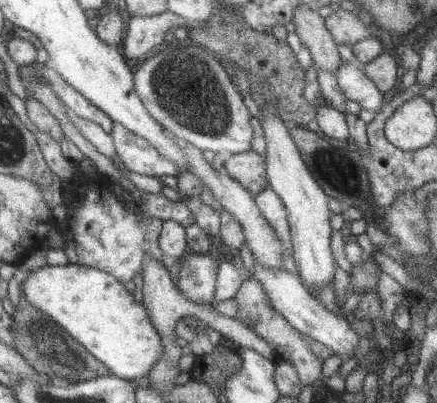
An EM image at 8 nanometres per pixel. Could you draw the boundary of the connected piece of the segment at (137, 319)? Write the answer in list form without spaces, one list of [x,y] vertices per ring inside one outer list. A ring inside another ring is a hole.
[[[46,264],[37,271],[32,271],[21,282],[21,292],[40,313],[68,331],[94,358],[98,359],[114,376],[133,382],[146,377],[150,369],[164,355],[164,344],[156,328],[150,323],[146,308],[134,300],[134,294],[126,290],[113,275],[95,267],[78,264]]]

